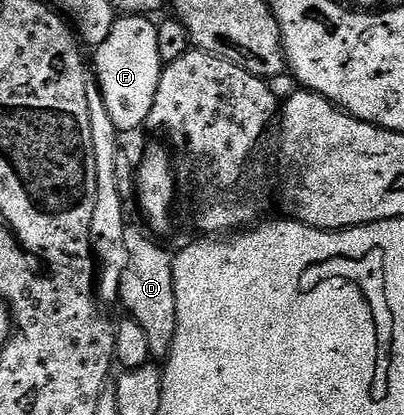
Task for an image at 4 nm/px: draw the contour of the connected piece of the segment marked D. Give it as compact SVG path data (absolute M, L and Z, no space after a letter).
M129 223L126 227L126 271L122 271L122 287L119 304L124 305L127 316L146 334L150 346L150 358L157 362L167 362L168 352L172 350L174 335L178 327L178 307L174 295L174 271L171 252L167 253L159 245L151 229L143 224Z

